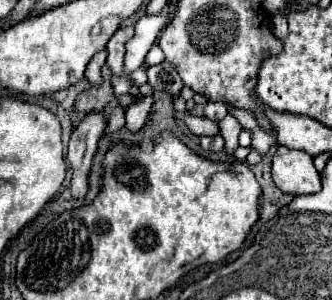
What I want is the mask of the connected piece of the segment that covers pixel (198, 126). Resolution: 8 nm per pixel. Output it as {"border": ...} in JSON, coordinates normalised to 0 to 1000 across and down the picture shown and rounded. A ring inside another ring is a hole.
{"border":[[[527,373],[527,393],[551,393],[554,410],[566,417],[572,443],[608,457],[608,450],[657,450],[663,430],[657,430],[657,410],[651,403],[633,403],[620,390],[584,390],[584,383],[569,383],[563,377]]]}

